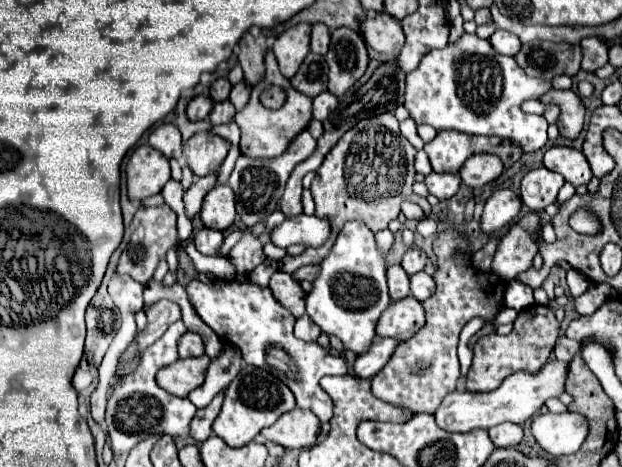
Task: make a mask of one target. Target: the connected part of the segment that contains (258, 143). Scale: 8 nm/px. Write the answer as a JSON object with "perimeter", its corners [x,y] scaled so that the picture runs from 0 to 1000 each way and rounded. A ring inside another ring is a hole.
{"perimeter":[[[436,107],[426,120],[426,137],[429,137],[429,158],[426,158],[423,176],[407,188],[400,223],[391,236],[384,236],[381,248],[378,248],[378,261],[381,261],[384,278],[387,278],[387,313],[384,317],[387,317],[387,330],[394,330],[400,338],[442,338],[442,334],[452,334],[455,325],[461,325],[461,317],[471,304],[471,296],[481,291],[497,270],[497,261],[503,257],[503,244],[500,244],[503,218],[500,218],[500,210],[484,201],[484,197],[477,197],[465,180],[465,167],[452,163],[445,128],[442,128]],[[429,180],[442,180],[442,184],[449,184],[449,188],[455,188],[461,197],[458,223],[452,231],[445,231],[445,236],[426,231],[420,223],[420,214],[416,214],[416,201],[429,188]]]}

